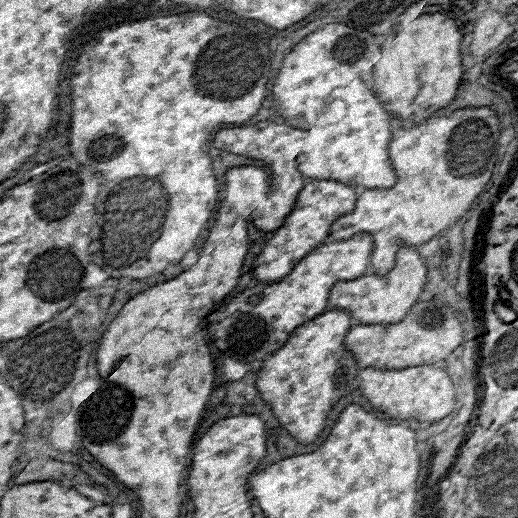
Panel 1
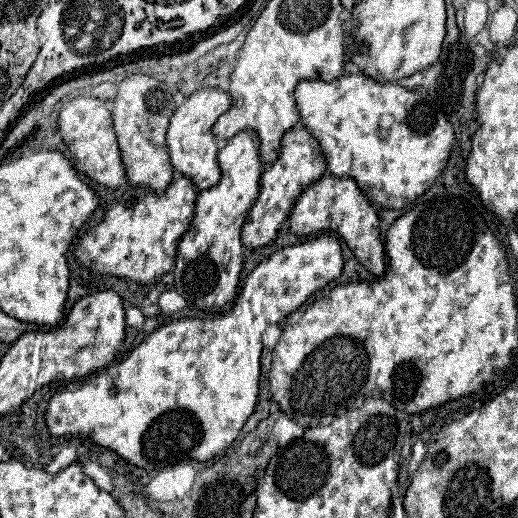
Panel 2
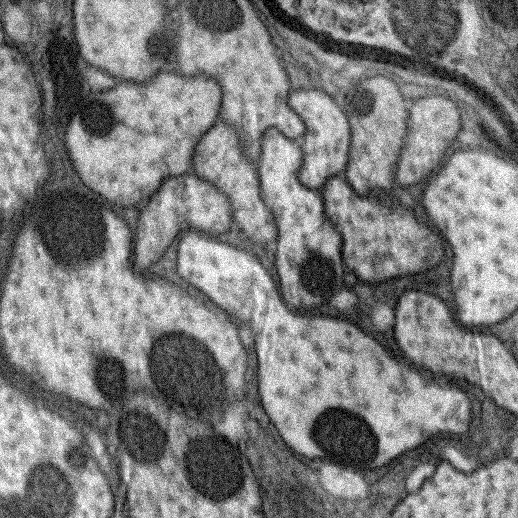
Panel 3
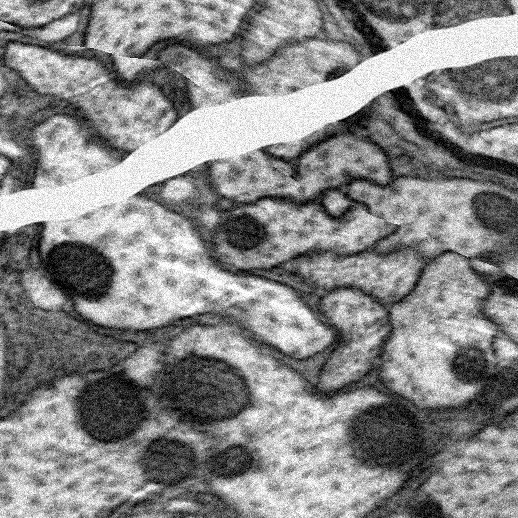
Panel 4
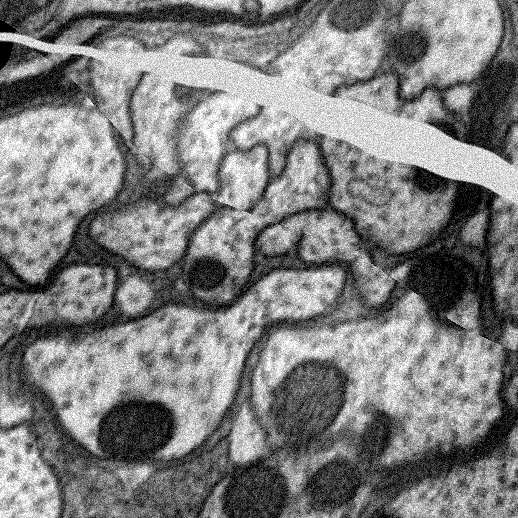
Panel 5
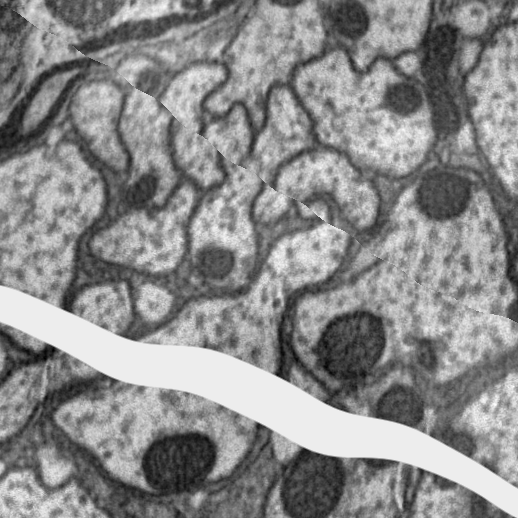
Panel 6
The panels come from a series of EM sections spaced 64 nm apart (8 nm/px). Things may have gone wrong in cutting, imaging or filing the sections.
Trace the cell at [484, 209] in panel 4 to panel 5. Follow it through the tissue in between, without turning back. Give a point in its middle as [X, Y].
[342, 49]

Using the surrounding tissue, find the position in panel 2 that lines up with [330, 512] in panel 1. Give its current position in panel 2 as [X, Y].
[5, 256]

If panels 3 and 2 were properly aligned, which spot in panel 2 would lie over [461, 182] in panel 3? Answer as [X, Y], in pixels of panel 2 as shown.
[56, 182]

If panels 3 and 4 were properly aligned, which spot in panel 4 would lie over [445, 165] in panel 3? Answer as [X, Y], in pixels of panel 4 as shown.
[245, 13]

